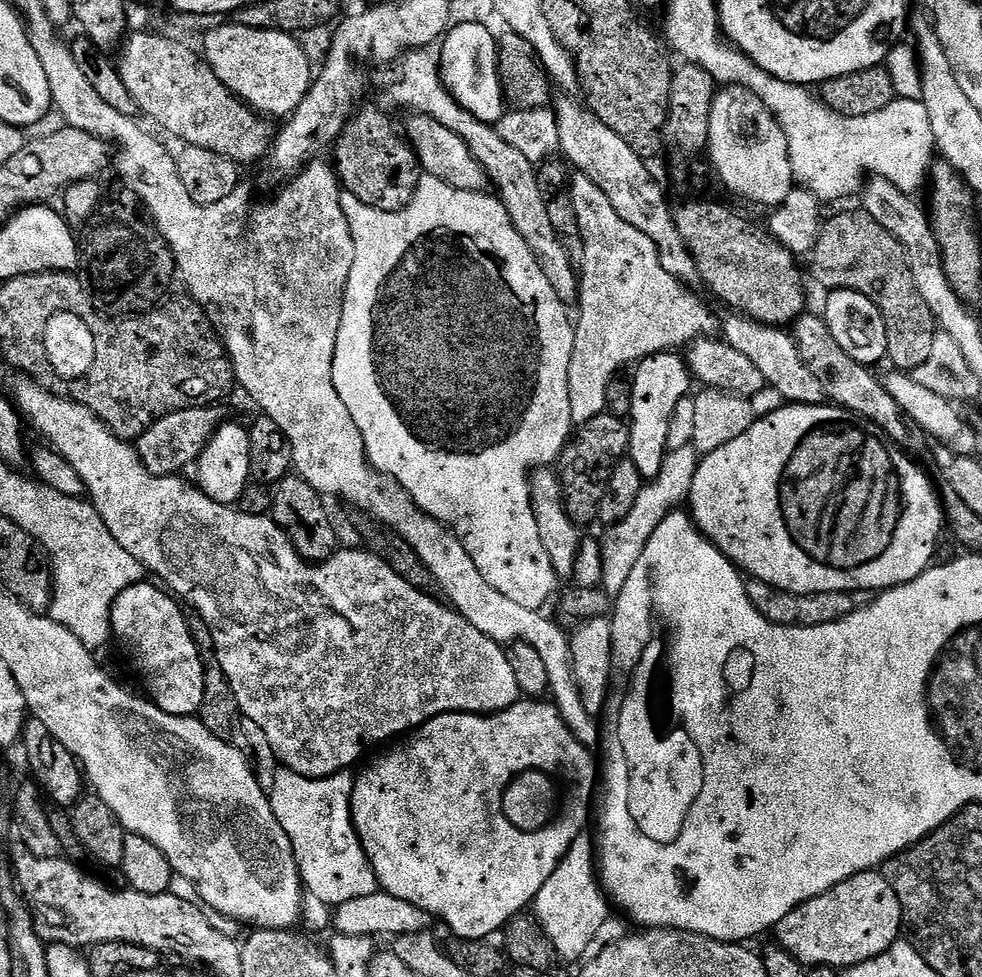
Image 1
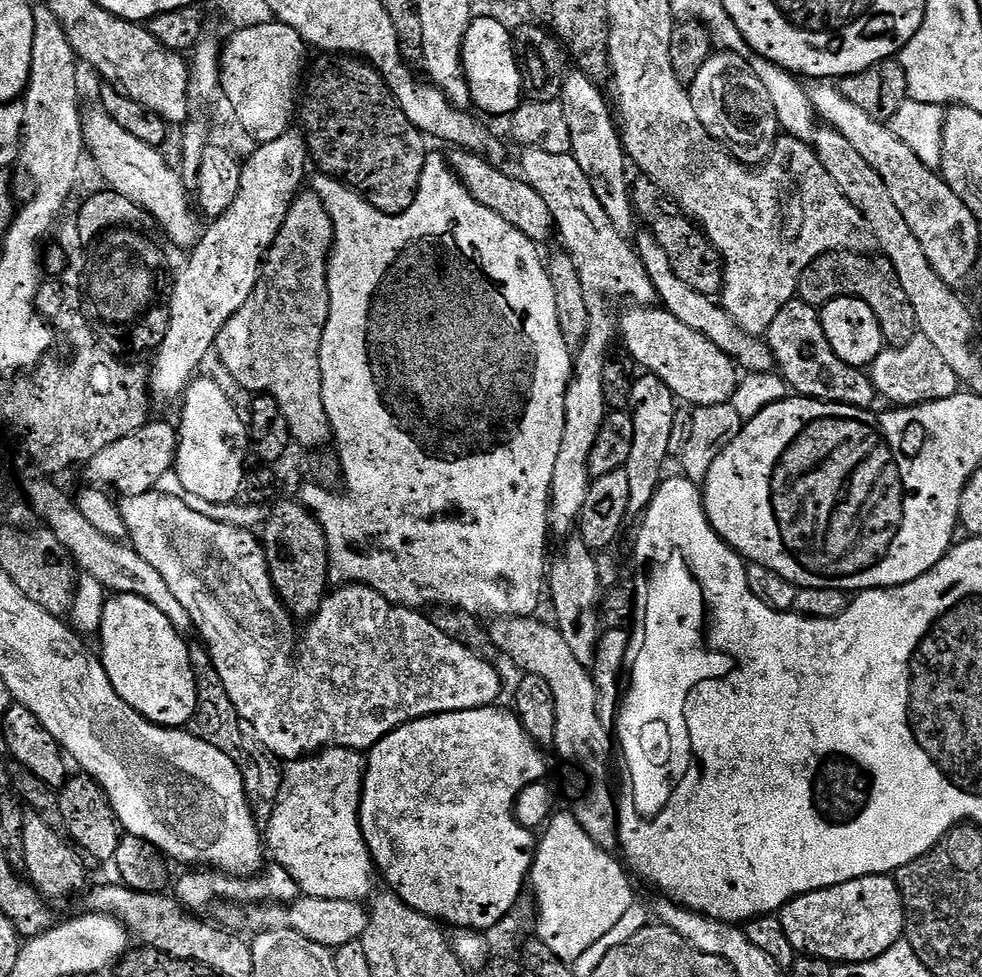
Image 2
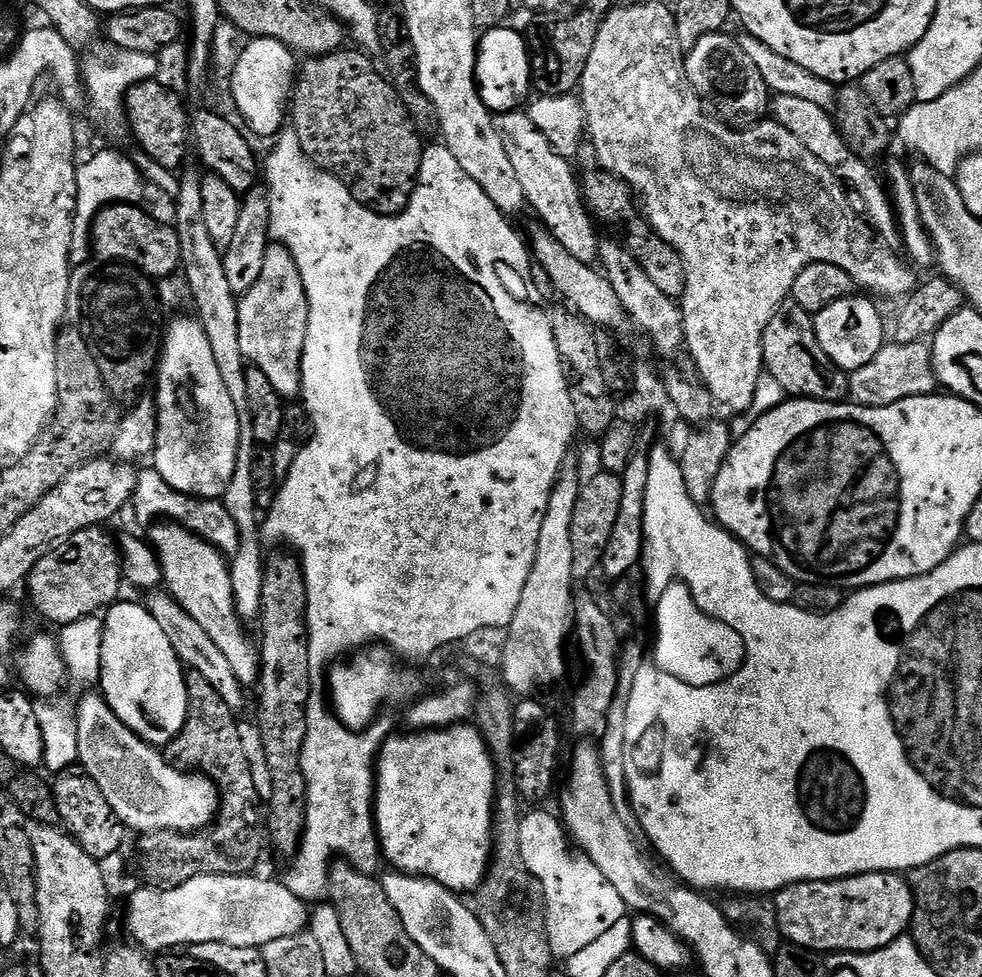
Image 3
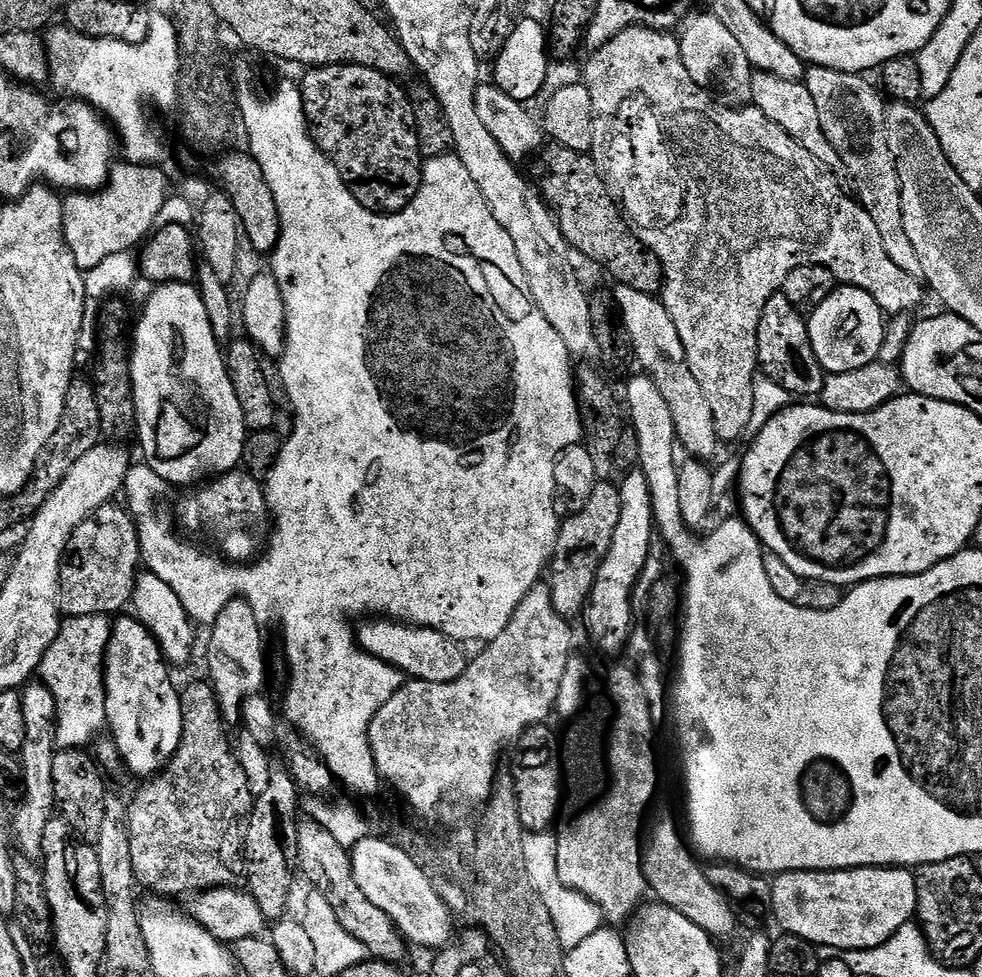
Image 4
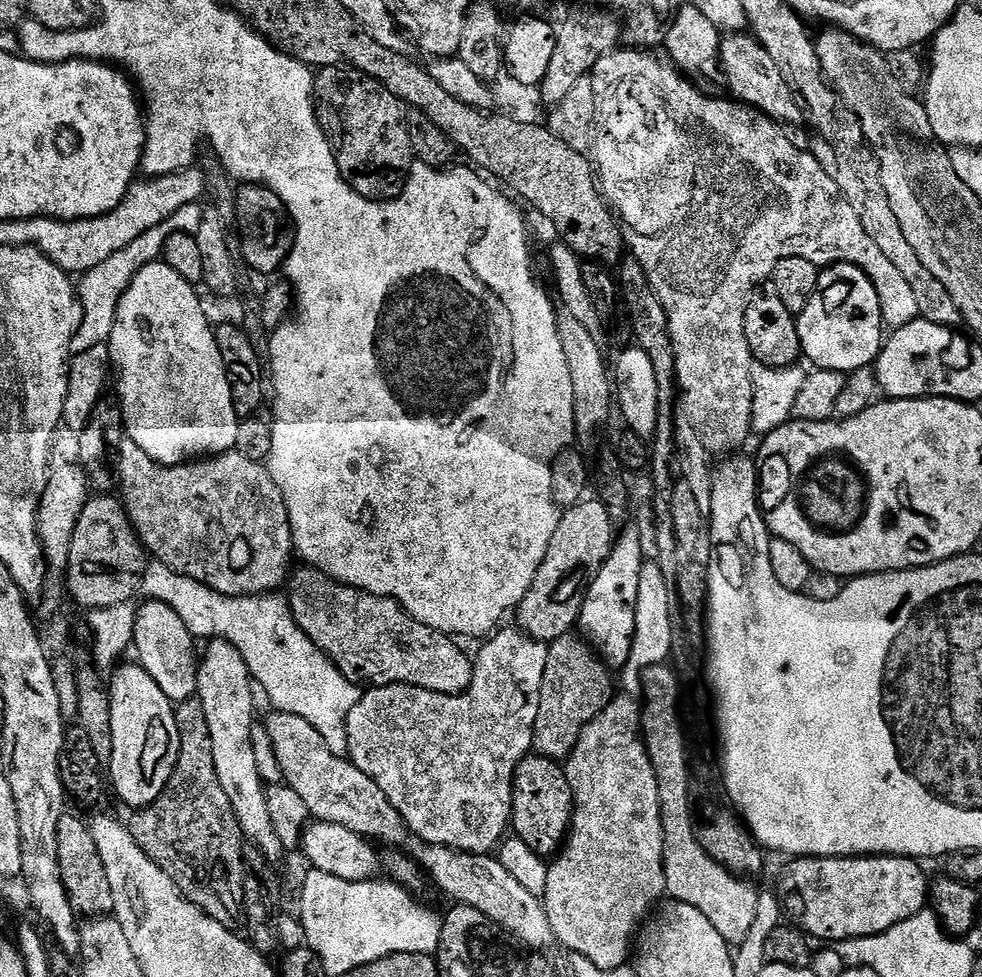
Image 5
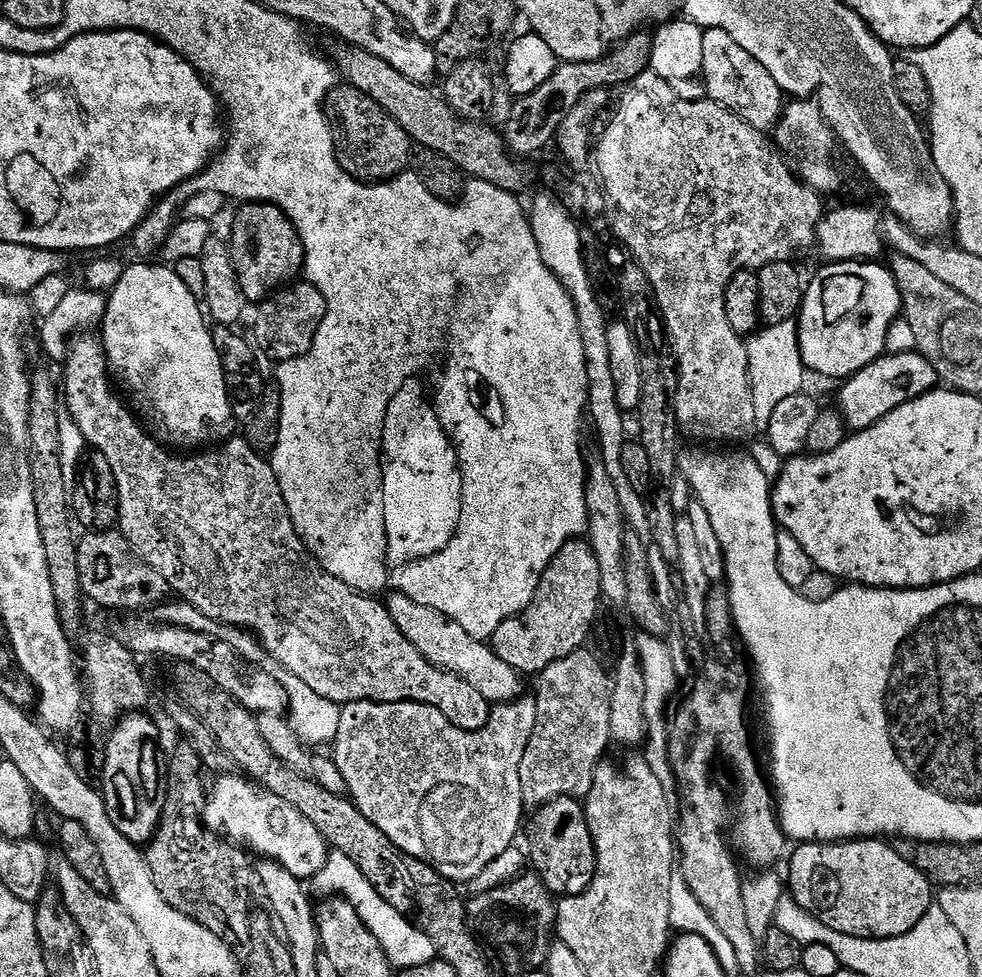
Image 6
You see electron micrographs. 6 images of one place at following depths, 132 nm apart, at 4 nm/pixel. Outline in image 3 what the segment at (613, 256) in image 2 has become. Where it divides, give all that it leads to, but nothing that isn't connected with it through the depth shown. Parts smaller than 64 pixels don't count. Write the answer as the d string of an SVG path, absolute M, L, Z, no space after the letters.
M527 111L505 112L497 115L495 121L498 134L502 138L502 146L506 146L506 155L518 173L518 180L522 182L525 199L530 208L544 219L541 220L543 227L547 228L562 246L566 246L566 250L570 250L574 258L585 262L595 261L598 256L597 225L584 202L581 181L568 165L571 164L569 157L559 156L552 151L546 134L528 117Z

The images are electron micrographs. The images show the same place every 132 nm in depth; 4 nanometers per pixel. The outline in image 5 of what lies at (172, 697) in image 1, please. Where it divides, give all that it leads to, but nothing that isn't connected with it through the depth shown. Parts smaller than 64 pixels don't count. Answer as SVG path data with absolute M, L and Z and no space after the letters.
M131 662L125 668L115 669L116 677L110 680L110 692L114 697L110 702L111 729L113 730L113 762L109 764L107 773L110 775L110 786L116 790L116 796L132 810L147 808L164 793L164 787L170 782L172 772L176 769L180 753L178 738L178 722L176 708L171 700L158 690L158 686L141 668L139 663Z

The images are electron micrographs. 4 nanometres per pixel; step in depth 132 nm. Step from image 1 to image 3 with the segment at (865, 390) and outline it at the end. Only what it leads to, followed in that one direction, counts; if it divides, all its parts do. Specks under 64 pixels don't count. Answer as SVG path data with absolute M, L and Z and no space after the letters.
M791 302L784 303L774 318L770 318L770 326L766 326L764 367L767 375L778 378L785 393L792 398L840 402L849 395L849 373L839 368L826 354L826 350L822 350L813 313Z

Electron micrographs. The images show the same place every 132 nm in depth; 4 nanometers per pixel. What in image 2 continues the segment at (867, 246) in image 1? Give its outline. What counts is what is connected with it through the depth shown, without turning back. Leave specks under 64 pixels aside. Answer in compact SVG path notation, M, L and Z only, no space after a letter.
M828 252L825 256L820 256L800 275L798 299L817 310L831 300L843 296L866 302L866 306L874 310L874 318L878 318L878 326L885 341L891 347L901 348L918 335L914 306L910 306L910 298L906 298L906 290L902 290L902 282L898 282L892 265L883 258L877 260L875 264L872 258L856 256L853 252Z

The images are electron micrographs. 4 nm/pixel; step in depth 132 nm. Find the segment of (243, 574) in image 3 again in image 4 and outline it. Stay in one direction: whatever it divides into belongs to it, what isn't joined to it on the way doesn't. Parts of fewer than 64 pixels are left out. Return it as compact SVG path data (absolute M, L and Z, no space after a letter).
M243 597L230 601L222 610L211 627L210 644L208 646L208 668L210 683L219 699L221 712L225 721L233 722L241 717L243 702L248 696L257 695L263 688L264 682L264 654L262 652L262 625L253 607Z

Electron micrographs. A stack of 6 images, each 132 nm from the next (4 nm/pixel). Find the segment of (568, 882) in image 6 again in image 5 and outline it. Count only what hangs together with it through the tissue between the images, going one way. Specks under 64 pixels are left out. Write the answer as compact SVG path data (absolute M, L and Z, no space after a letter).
M529 754L516 768L512 783L511 831L530 850L545 858L557 855L572 827L572 791L567 771L547 756Z

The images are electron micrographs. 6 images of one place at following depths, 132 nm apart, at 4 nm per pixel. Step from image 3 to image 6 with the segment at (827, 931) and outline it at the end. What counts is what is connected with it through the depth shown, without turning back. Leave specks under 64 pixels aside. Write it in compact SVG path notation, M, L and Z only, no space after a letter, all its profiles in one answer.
M880 838L842 840L837 843L801 843L791 849L787 864L786 888L792 899L798 902L798 906L802 906L802 910L818 918L818 922L830 926L830 930L838 930L838 934L850 934L854 938L867 940L901 936L918 926L926 910L934 904L932 881L927 880L915 864L899 856L891 843Z

